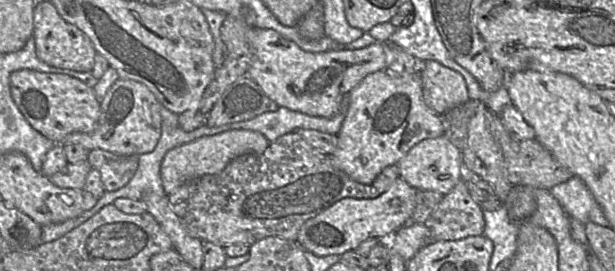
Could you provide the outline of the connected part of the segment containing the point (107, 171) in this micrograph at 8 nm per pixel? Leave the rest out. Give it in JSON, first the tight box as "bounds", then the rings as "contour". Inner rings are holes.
{"bounds":[87,149,138,191],"contour":[[[103,149],[89,151],[87,161],[101,174],[105,191],[115,191],[125,186],[138,168],[138,156],[119,155]]]}

